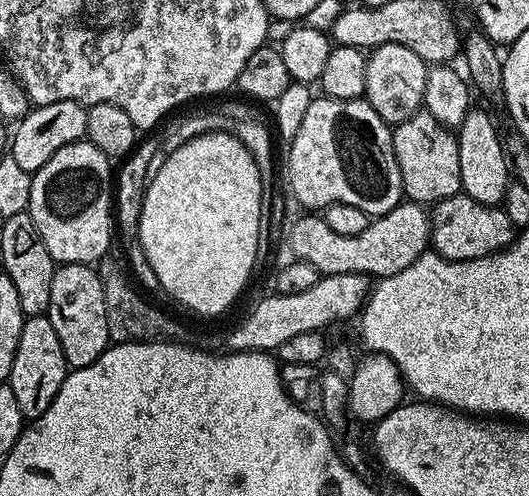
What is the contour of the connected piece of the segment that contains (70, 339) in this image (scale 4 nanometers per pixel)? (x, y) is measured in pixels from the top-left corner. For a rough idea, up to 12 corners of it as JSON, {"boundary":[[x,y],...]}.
{"boundary":[[91,264],[55,270],[48,314],[71,368],[111,346]]}

